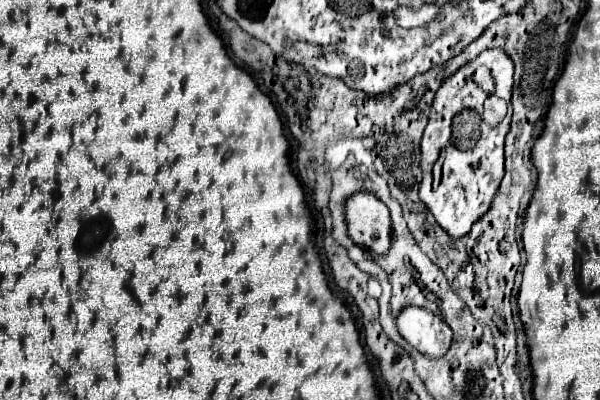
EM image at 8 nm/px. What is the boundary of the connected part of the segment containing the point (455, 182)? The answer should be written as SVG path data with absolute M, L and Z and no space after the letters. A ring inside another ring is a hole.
M487 50L469 64L461 66L435 94L429 124L421 140L423 182L419 188L419 198L431 210L437 224L451 236L451 240L471 232L471 226L491 208L491 202L499 190L503 178L503 142L509 132L511 108L497 128L489 128L481 114L483 102L489 94L497 94L509 102L511 88L513 62L503 50Z

